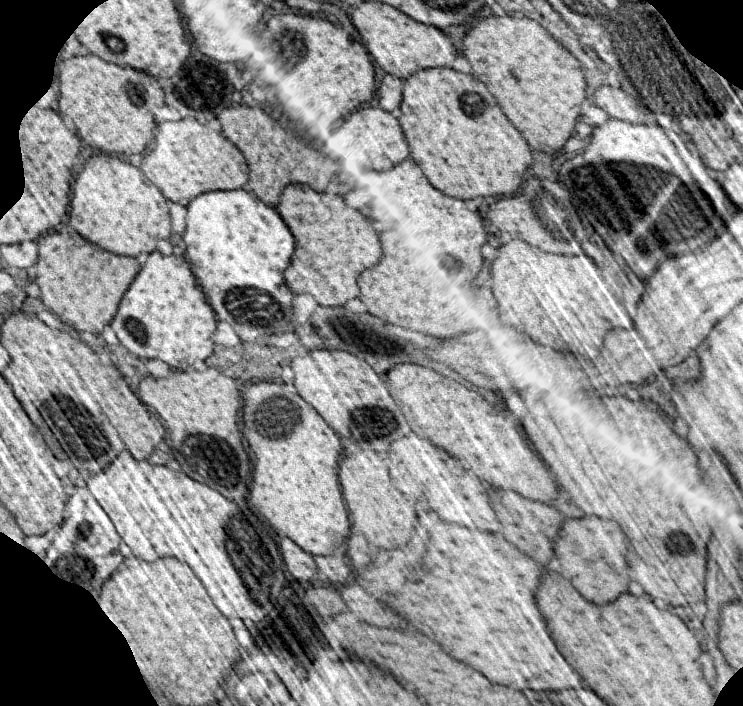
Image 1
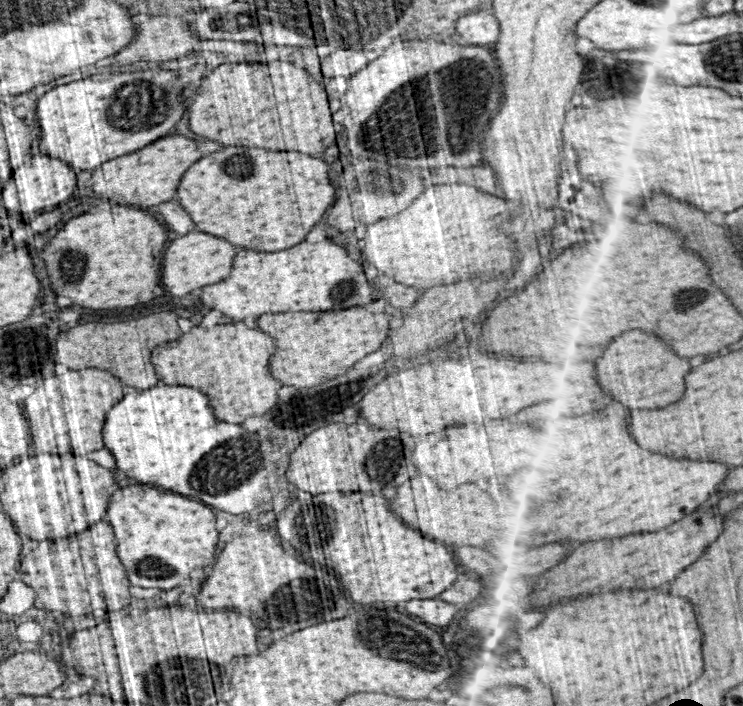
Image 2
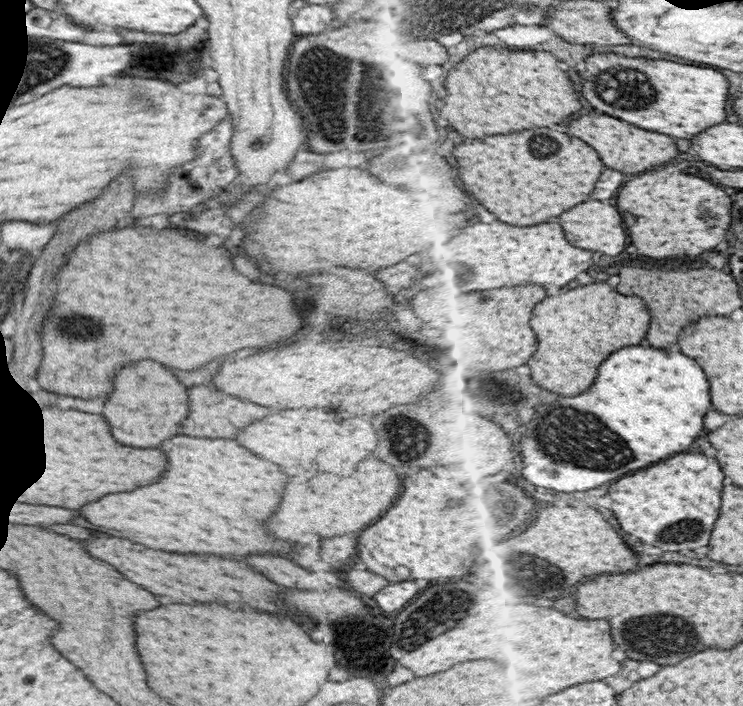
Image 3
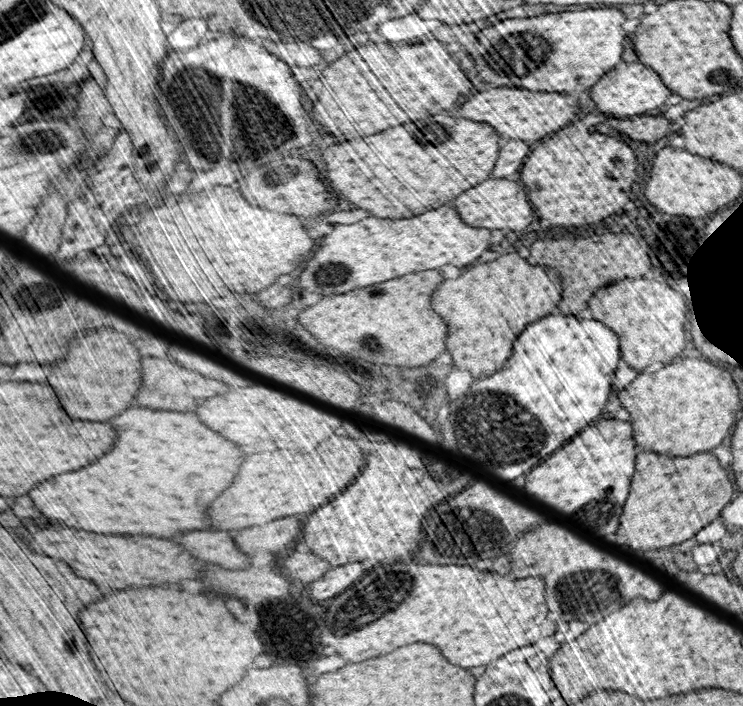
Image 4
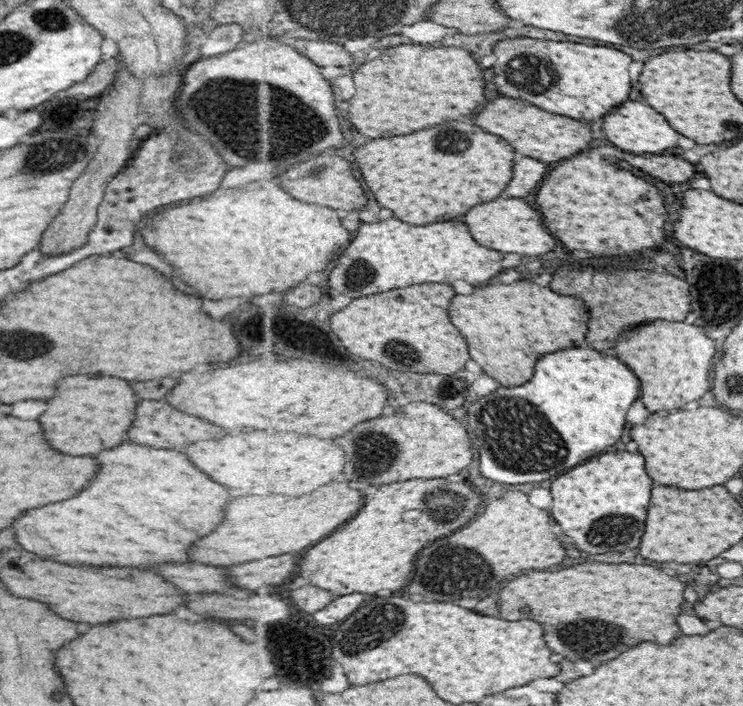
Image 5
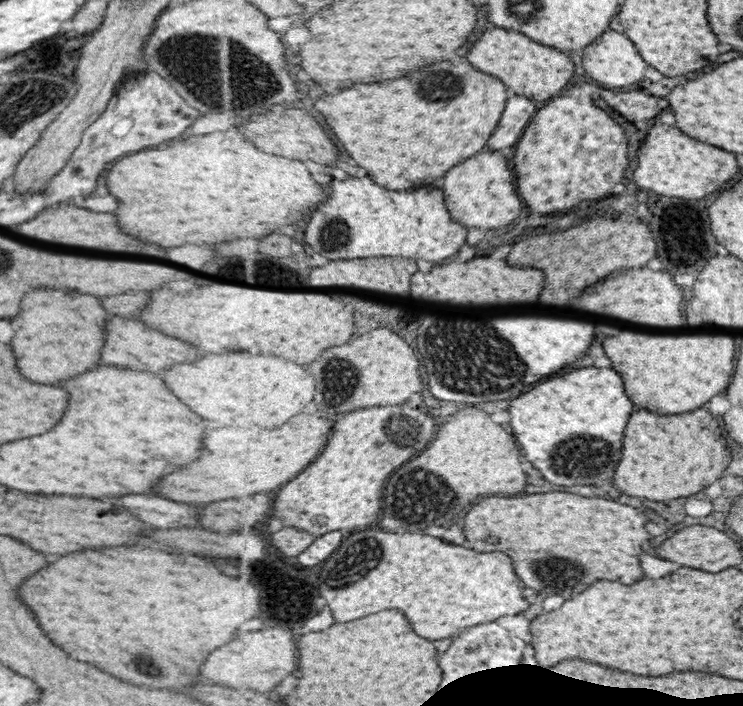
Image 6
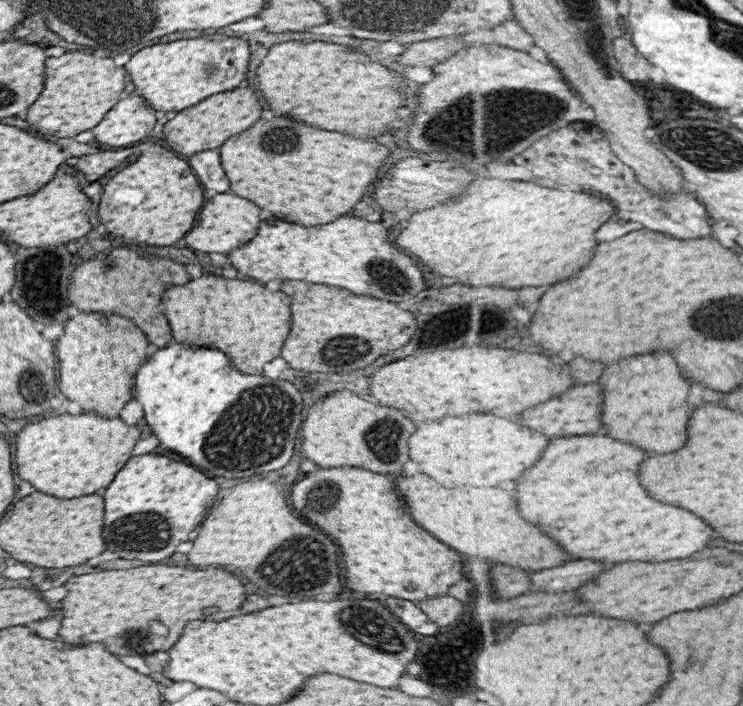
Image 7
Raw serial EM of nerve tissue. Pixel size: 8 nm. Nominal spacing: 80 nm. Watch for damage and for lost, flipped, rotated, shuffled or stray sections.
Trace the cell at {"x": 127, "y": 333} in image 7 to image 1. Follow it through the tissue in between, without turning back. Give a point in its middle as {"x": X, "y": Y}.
{"x": 188, "y": 157}

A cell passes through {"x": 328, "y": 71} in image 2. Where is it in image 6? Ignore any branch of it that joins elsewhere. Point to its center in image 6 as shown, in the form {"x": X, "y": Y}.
{"x": 273, "y": 3}

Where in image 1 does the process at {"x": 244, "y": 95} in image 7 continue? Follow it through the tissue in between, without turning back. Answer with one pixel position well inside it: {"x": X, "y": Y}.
{"x": 397, "y": 43}

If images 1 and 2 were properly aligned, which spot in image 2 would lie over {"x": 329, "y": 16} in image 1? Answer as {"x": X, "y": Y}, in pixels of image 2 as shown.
{"x": 74, "y": 211}

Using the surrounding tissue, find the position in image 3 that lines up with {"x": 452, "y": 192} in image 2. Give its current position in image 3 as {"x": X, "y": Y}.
{"x": 344, "y": 177}

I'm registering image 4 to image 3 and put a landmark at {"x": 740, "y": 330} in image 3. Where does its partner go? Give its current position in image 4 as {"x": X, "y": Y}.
{"x": 650, "y": 289}

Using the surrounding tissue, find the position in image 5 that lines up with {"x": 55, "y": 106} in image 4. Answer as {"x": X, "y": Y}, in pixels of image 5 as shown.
{"x": 75, "y": 117}

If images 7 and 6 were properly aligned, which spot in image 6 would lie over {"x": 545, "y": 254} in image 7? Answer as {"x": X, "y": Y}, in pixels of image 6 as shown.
{"x": 170, "y": 214}

